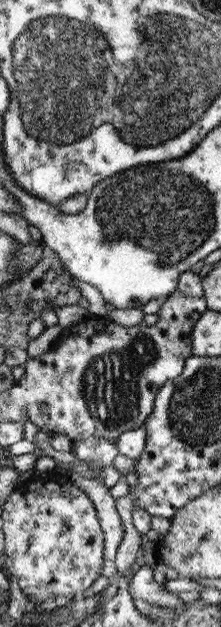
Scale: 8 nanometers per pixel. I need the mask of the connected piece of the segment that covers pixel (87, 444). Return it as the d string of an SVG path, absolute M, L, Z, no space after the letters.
M91 436L79 441L74 446L74 453L78 460L91 464L91 466L111 465L120 454L116 446L117 439Z

